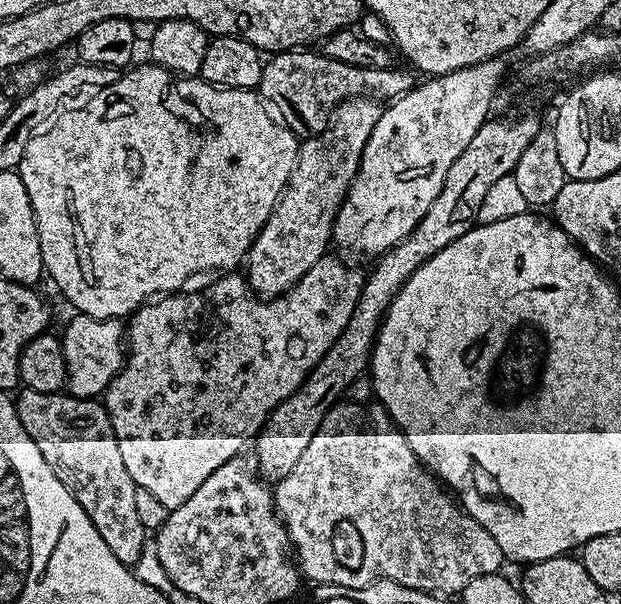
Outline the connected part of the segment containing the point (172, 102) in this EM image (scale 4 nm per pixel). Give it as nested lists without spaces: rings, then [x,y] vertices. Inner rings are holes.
[[[150,61],[144,63],[144,67],[132,66],[124,70],[113,85],[101,89],[101,93],[97,93],[97,97],[89,100],[84,107],[71,107],[56,114],[50,126],[32,135],[17,168],[33,205],[46,274],[49,279],[51,275],[56,289],[75,306],[78,314],[94,319],[122,320],[130,317],[144,303],[156,297],[182,292],[198,271],[227,273],[238,268],[235,266],[246,260],[247,250],[253,245],[265,221],[269,221],[281,193],[287,187],[299,152],[300,140],[288,127],[277,122],[268,104],[254,90],[215,87],[202,77],[184,77],[157,67]]]

